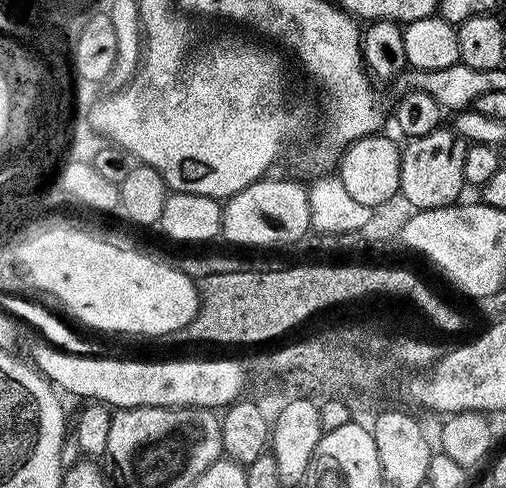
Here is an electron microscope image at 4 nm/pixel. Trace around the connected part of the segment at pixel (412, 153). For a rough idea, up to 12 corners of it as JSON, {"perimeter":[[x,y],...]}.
{"perimeter":[[451,127],[411,137],[400,190],[412,208],[450,207],[466,188],[468,141]]}

